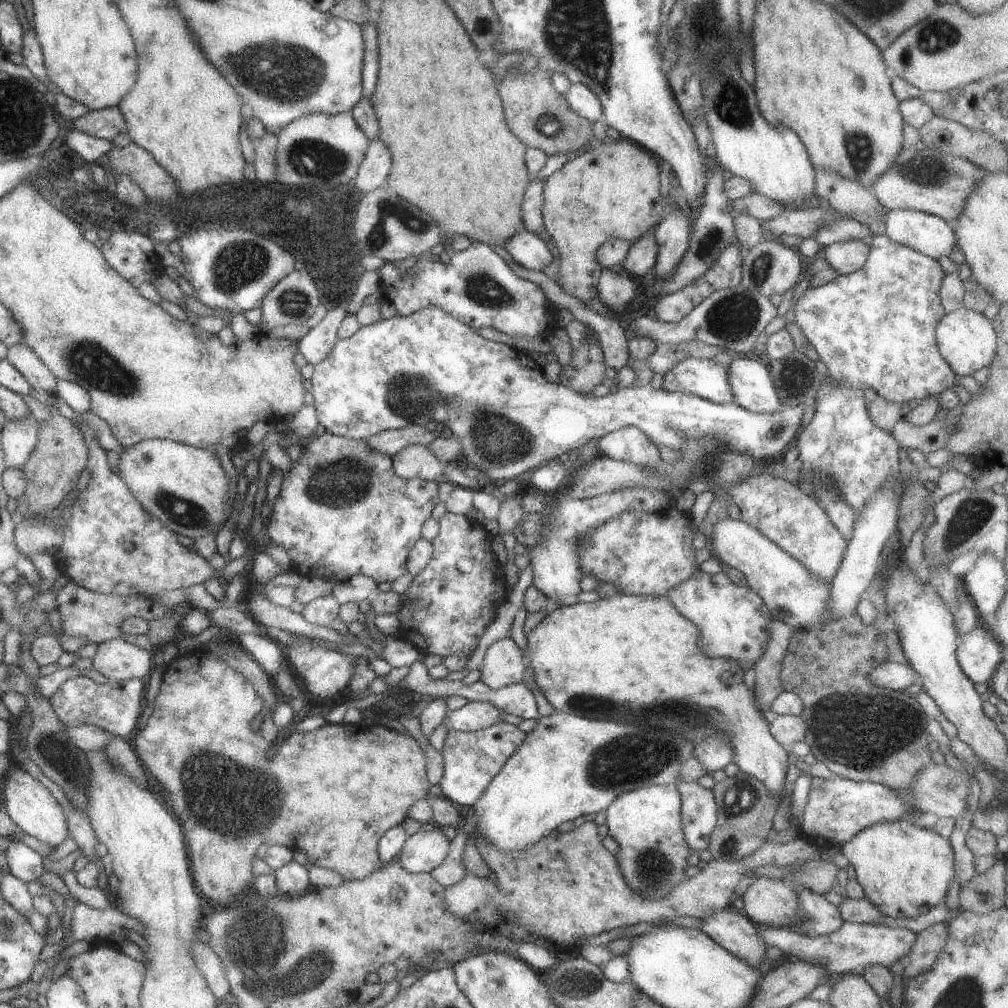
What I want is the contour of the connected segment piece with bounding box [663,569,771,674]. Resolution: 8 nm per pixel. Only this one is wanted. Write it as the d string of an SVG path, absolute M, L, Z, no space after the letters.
M699 569L695 570L689 578L669 588L663 596L685 620L689 620L697 628L697 646L707 658L727 658L745 674L761 656L763 645L769 636L769 610L763 605L761 598L746 585L731 584L725 572L705 574Z

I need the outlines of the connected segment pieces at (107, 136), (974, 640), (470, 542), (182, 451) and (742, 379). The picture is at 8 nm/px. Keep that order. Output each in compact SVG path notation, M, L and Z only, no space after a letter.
M115 107L89 111L71 121L71 129L94 138L111 141L117 134L127 130L121 112Z
M979 622L958 638L954 656L967 680L972 684L987 684L1002 660L1003 652L999 650L989 627Z
M446 511L444 514L441 514L441 518L438 519L438 534L430 541L432 556L429 562L427 562L427 565L413 577L406 590L402 594L399 594L399 606L397 606L397 610L393 612L393 614L397 614L397 619L400 622L398 630L393 633L395 638L399 638L399 640L403 640L403 642L409 642L409 644L419 652L419 654L432 653L443 657L449 655L469 657L471 655L477 646L482 630L484 630L482 628L483 622L480 620L481 612L483 612L483 610L491 610L491 608L494 608L493 614L495 615L495 608L502 606L506 602L506 596L508 593L507 583L503 577L504 570L495 561L494 554L491 550L492 538L493 535L490 532L487 532L478 523L465 518L464 515L455 515Z
M144 439L130 446L119 444L111 451L118 454L117 476L127 492L153 520L174 534L189 539L217 535L226 525L229 478L211 452L168 439Z
M735 355L727 366L727 382L733 394L732 403L753 413L771 414L783 410L766 362L761 358Z

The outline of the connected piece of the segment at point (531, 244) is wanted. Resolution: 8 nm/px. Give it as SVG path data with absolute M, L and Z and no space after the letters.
M517 230L513 236L505 240L505 251L521 267L527 270L543 272L553 259L547 243L544 243L537 234Z

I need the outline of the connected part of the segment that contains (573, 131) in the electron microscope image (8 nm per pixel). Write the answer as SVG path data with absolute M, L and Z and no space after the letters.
M539 68L517 76L509 74L507 69L505 78L497 86L509 132L528 148L541 150L547 157L567 154L582 147L591 138L593 124L571 112L564 96L551 88L549 80L549 74Z

